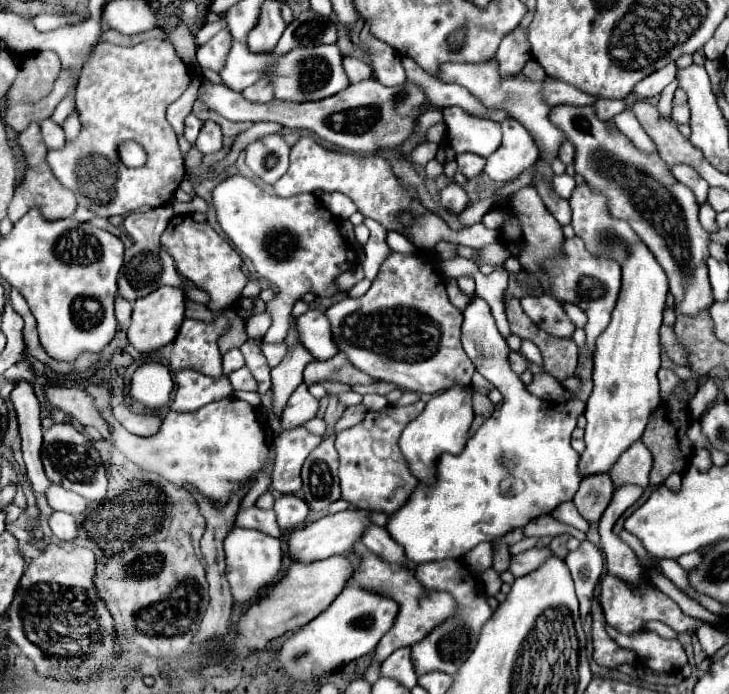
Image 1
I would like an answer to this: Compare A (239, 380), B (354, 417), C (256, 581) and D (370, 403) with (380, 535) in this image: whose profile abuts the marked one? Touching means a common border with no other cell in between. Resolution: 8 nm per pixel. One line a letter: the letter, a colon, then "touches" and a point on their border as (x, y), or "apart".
A: apart
B: apart
C: apart
D: apart

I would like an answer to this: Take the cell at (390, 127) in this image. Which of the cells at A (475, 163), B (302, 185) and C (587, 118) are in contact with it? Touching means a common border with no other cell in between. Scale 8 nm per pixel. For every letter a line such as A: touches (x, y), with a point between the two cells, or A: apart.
A: apart
B: touches (362, 153)
C: apart

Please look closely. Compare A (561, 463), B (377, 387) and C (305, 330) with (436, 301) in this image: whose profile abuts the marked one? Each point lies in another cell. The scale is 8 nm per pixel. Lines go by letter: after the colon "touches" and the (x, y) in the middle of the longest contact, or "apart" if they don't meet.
A: touches (462, 344)
B: touches (388, 381)
C: touches (329, 330)

